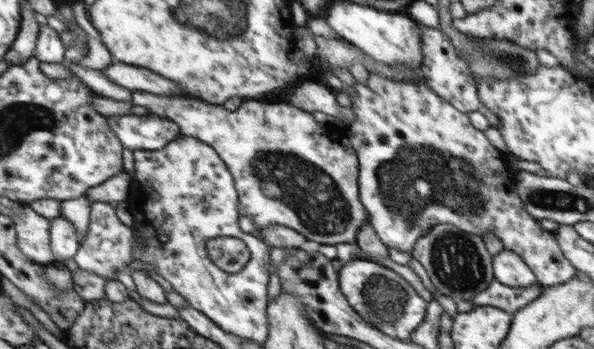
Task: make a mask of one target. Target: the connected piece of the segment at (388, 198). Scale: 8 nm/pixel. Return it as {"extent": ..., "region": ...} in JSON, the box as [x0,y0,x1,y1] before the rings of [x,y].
{"extent":[346,73,576,287],"region":[[[370,73],[367,83],[355,83],[353,91],[350,109],[355,113],[355,120],[346,133],[360,161],[360,199],[368,210],[367,223],[383,244],[411,252],[417,241],[433,227],[445,223],[479,236],[495,233],[504,249],[525,259],[543,287],[564,285],[576,277],[576,267],[561,250],[555,233],[543,230],[538,219],[529,215],[528,203],[517,191],[516,172],[511,173],[507,167],[507,157],[469,123],[468,113],[437,95],[423,82],[396,83],[383,75]]]}

